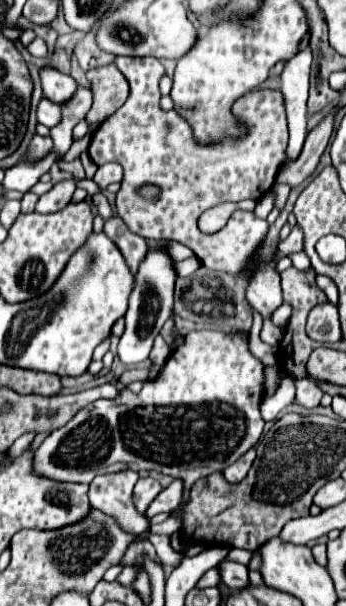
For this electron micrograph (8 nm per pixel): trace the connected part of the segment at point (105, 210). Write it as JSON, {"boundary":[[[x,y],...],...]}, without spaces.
{"boundary":[[[103,194],[93,196],[93,204],[97,206],[97,212],[99,212],[99,216],[101,216],[103,220],[109,220],[109,218],[115,216],[115,214],[113,214],[113,208],[111,208],[111,204],[109,204],[109,200],[107,200]]]}

